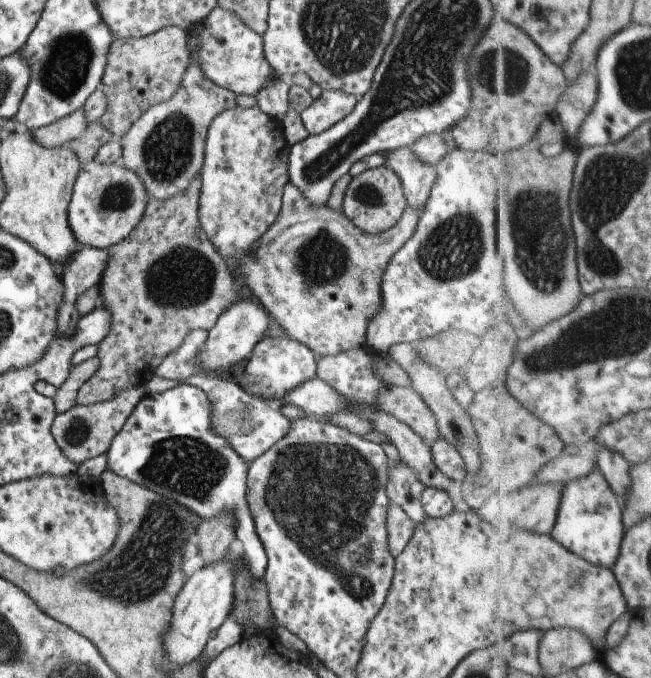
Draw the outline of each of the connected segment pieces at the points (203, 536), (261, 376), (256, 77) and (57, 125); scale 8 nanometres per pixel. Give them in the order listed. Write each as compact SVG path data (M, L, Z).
M222 513L210 520L204 520L194 532L198 538L198 550L203 559L203 566L219 561L228 552L235 539L233 515Z
M270 337L262 339L256 343L251 355L243 366L243 377L239 380L239 385L253 397L260 397L270 403L269 399L282 399L289 391L298 388L307 380L316 378L317 357L306 345L297 340L282 337Z
M216 7L203 21L186 29L190 62L198 65L218 86L236 95L256 96L273 82L275 70L264 58L262 37L248 28L232 11Z
M82 107L52 124L32 130L32 134L41 145L53 147L80 138L87 126L85 108Z

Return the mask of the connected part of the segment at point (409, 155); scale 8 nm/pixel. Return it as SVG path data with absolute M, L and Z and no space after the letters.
M412 147L388 151L384 153L384 158L384 165L399 176L407 204L416 209L420 216L436 180L437 168L421 161L413 153Z

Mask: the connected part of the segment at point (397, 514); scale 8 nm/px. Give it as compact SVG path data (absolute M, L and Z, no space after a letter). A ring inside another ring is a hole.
M389 502L387 510L387 535L390 554L396 558L412 538L416 523L398 504Z

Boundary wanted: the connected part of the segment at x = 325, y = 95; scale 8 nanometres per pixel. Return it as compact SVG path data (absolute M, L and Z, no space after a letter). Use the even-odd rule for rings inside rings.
M323 90L320 98L301 112L301 119L310 135L319 135L340 119L348 116L356 106L351 93Z

